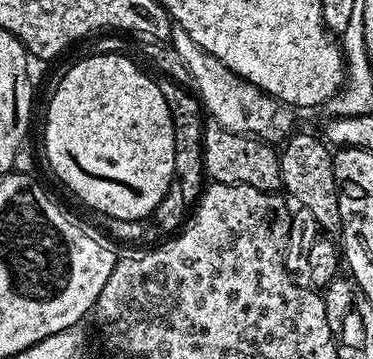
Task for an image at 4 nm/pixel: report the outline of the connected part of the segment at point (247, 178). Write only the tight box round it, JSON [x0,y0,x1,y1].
[203,122,283,193]

